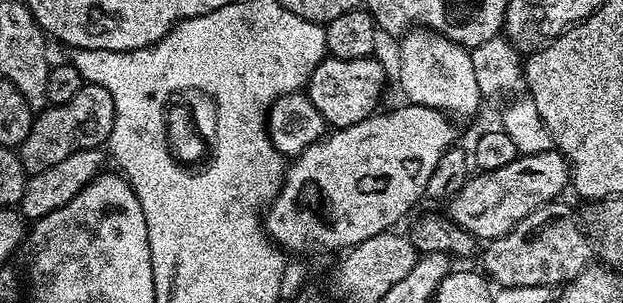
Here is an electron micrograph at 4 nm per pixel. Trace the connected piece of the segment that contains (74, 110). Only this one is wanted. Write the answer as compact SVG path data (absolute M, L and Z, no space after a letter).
M82 84L75 99L67 99L65 105L49 105L34 116L31 131L19 146L21 166L26 174L42 173L55 167L55 163L63 163L63 159L75 151L104 146L114 123L115 103L111 91L101 85Z

